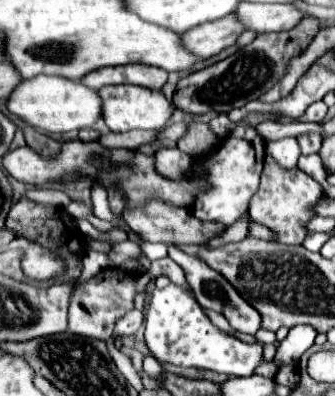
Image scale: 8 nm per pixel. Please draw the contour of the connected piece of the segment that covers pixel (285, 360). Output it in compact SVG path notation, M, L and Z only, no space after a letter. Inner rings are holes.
M311 326L291 328L289 334L287 334L287 338L279 344L275 358L272 361L279 367L297 366L299 358L303 356L303 352L313 346L315 336L317 336L317 332Z

